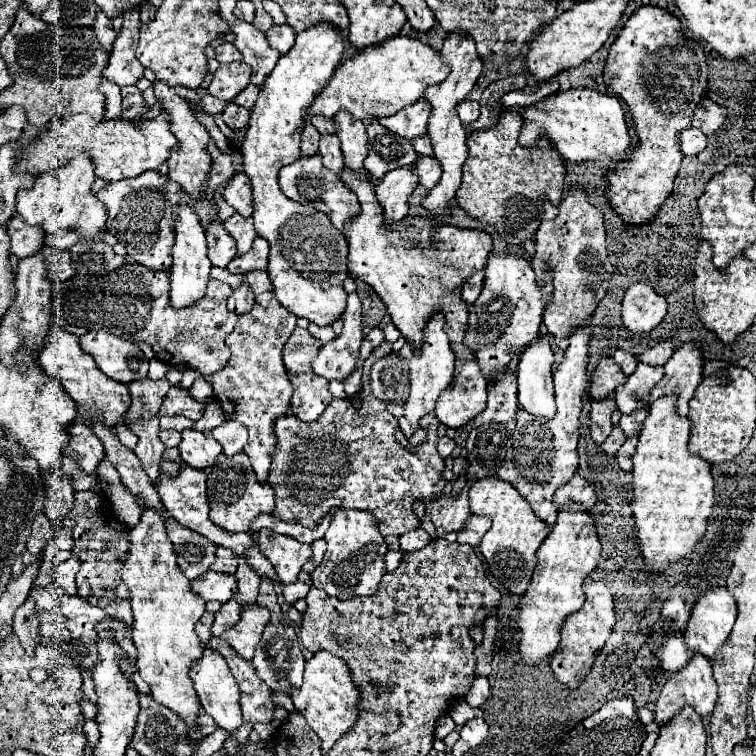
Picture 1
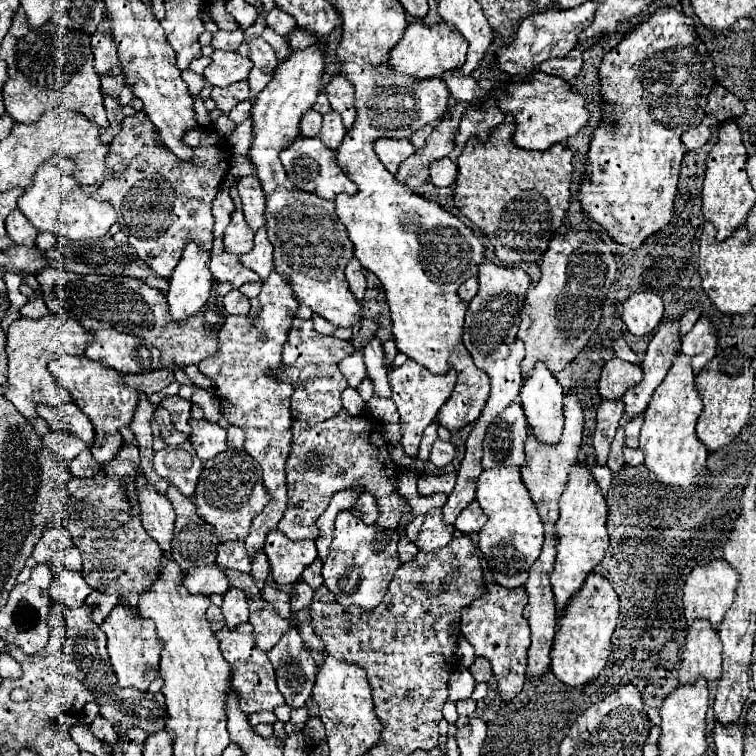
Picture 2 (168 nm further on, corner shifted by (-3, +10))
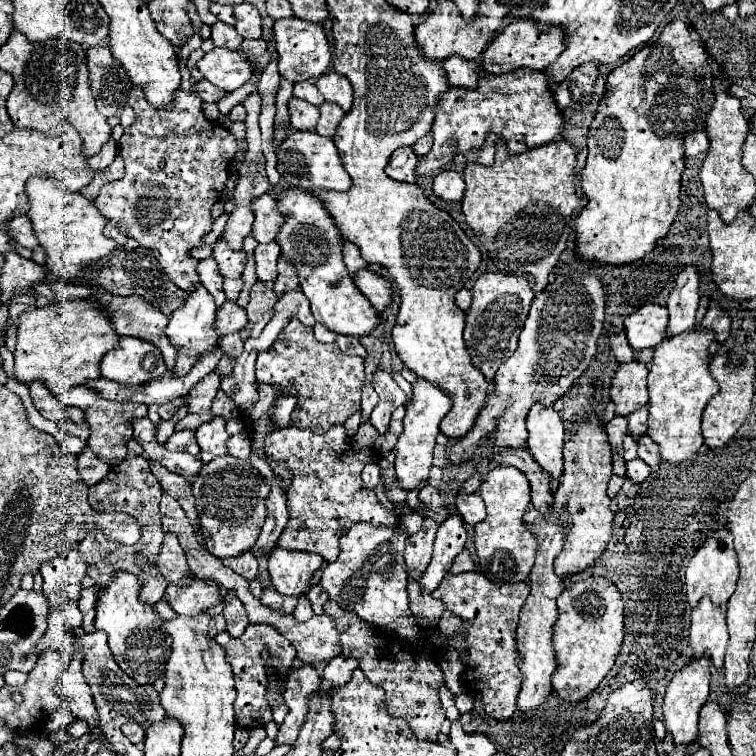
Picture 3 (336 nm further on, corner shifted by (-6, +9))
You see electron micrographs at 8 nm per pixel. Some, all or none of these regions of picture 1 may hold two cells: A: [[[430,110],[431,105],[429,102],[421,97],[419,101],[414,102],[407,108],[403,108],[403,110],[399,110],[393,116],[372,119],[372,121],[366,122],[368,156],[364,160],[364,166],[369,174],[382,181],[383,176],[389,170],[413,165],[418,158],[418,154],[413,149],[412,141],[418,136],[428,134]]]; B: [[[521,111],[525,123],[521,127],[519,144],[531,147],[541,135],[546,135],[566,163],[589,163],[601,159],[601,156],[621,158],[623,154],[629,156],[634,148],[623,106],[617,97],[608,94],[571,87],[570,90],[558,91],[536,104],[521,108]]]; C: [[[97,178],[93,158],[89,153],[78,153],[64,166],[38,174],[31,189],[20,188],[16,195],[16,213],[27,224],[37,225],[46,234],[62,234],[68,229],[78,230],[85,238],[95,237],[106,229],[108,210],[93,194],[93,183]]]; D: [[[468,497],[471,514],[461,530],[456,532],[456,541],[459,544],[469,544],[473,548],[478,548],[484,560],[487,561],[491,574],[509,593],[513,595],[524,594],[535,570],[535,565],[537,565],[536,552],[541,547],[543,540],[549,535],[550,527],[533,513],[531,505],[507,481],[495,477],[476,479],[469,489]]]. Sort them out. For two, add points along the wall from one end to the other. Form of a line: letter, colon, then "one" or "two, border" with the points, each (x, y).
A: two, border (378, 119), (382, 125), (411, 141)
B: one
C: one
D: two, border (471, 513), (484, 514), (490, 521), (489, 528), (482, 536), (478, 547)

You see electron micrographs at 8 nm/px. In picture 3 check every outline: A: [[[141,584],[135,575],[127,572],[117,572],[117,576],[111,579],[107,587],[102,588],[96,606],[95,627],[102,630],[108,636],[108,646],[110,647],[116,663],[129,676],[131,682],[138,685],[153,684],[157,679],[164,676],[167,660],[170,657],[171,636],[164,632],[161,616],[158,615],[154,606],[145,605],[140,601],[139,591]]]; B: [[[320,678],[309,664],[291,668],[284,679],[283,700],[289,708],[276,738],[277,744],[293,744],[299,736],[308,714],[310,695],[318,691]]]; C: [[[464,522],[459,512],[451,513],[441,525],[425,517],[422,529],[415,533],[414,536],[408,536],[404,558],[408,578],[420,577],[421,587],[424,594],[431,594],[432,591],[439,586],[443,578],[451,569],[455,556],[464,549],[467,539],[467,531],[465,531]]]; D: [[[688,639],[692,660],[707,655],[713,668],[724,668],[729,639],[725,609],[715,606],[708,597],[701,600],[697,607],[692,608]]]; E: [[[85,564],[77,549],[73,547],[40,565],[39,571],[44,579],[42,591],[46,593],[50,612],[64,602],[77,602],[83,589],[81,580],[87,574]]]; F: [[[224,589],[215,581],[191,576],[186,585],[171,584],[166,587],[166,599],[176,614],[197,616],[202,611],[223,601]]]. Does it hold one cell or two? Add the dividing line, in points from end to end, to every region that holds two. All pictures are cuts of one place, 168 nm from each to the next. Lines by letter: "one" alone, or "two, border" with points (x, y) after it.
A: one
B: one
C: two, border (439, 525), (432, 544), (431, 558), (420, 578)
D: one
E: one
F: one

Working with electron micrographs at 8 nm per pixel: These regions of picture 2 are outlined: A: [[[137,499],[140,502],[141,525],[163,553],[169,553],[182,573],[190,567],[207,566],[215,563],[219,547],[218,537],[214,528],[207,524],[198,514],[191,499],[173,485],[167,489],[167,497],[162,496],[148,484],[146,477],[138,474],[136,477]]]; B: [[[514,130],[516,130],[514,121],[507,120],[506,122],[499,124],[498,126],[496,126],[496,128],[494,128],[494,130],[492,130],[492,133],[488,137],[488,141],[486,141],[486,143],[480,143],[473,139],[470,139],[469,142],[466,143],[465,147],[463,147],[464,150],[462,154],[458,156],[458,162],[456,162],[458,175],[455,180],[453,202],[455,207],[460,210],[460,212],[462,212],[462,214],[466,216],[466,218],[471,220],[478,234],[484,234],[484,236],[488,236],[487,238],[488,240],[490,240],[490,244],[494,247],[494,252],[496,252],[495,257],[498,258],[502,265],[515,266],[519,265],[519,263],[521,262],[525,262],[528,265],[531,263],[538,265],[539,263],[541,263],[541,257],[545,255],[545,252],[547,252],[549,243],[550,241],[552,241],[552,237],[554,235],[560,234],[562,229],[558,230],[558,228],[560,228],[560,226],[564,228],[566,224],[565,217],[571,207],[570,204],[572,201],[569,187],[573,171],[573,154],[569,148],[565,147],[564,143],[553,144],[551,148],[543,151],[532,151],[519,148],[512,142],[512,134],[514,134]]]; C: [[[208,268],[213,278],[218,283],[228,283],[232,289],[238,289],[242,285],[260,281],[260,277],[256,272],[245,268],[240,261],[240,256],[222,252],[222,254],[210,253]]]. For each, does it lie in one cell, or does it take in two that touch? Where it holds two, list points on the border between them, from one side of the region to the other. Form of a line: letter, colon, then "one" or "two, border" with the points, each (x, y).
A: two, border (167, 497), (174, 513), (174, 527), (169, 553)
B: one
C: one

